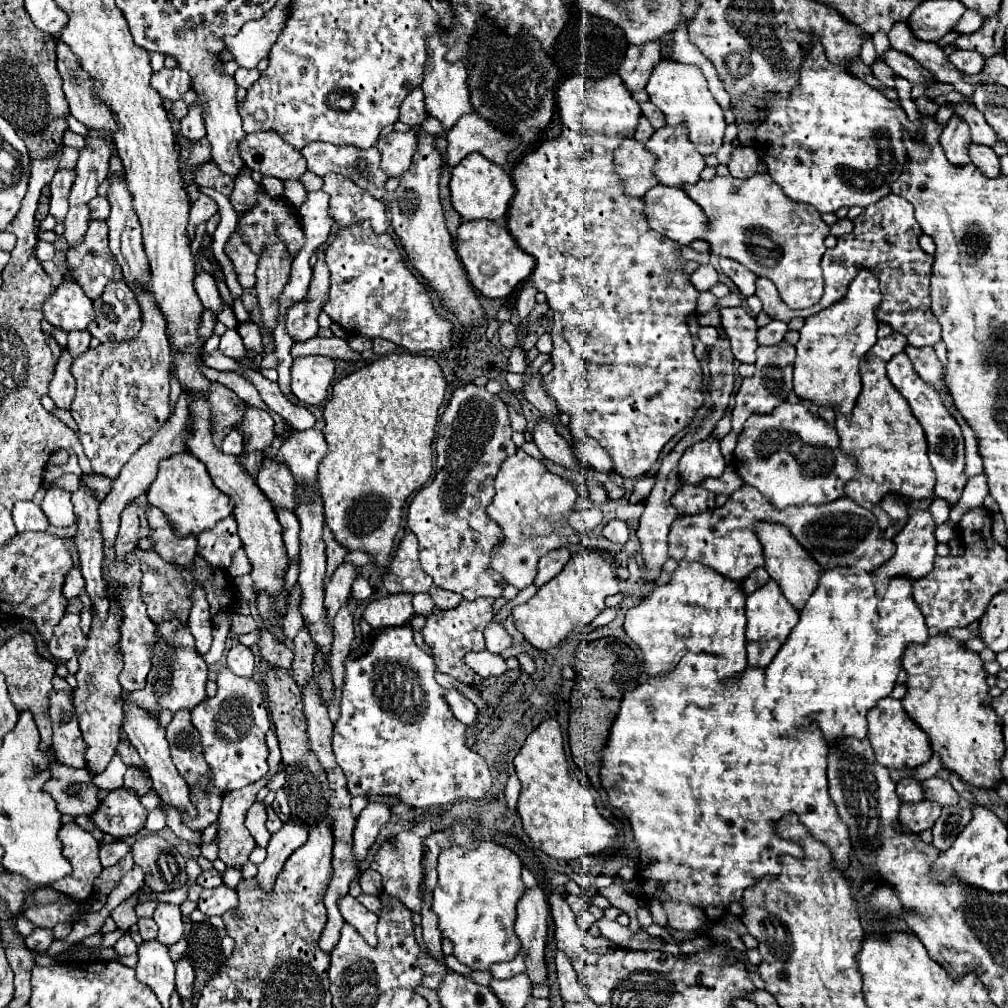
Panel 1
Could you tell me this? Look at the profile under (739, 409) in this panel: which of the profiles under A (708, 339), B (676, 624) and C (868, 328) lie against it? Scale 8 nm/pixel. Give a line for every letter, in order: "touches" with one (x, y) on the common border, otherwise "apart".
A: apart
B: apart
C: touches (792, 374)

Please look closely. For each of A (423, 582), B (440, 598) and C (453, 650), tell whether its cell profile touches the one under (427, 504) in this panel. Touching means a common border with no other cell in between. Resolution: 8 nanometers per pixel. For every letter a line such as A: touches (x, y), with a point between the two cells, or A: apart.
A: touches (418, 557)
B: touches (448, 590)
C: touches (479, 597)

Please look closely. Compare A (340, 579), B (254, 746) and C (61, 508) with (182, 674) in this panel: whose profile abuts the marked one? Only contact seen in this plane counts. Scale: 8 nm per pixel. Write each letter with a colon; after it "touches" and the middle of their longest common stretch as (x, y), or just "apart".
A: apart
B: touches (198, 704)
C: apart

